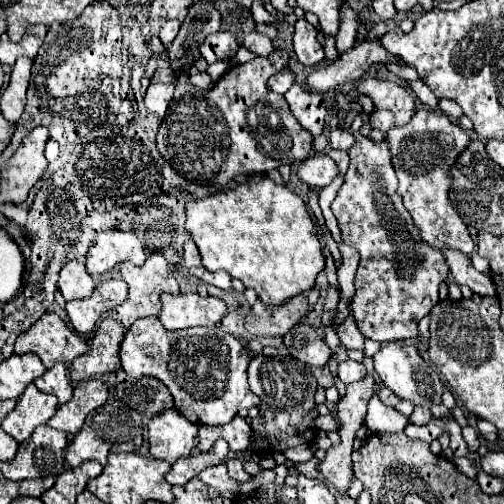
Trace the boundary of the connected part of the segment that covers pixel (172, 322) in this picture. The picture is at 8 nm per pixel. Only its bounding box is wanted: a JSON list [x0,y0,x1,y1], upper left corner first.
[159,294,227,330]

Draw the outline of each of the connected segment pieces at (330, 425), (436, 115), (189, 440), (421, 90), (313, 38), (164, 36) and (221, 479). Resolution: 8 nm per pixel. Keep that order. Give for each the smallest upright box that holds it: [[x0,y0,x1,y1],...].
[[315,414,339,432],[385,108,475,256],[149,410,197,462],[409,80,439,109],[293,20,325,66],[159,20,179,46],[199,464,237,498]]

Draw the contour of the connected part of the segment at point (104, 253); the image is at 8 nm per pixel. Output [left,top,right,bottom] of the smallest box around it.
[87,230,145,276]

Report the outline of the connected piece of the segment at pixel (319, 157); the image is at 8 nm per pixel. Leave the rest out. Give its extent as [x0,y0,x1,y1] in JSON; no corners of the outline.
[297,154,339,188]

